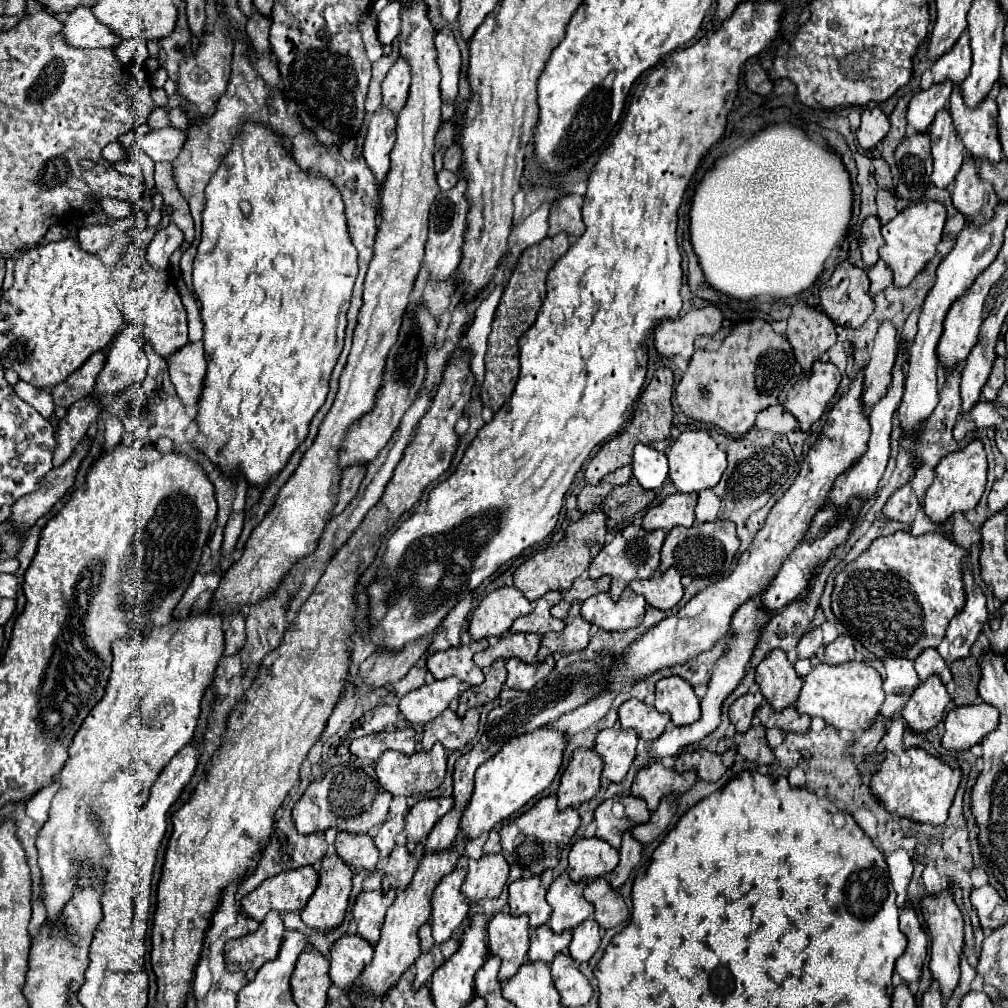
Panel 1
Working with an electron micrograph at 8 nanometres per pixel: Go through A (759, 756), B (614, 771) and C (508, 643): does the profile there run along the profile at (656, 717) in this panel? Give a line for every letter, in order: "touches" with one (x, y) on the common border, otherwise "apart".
A: apart
B: touches (632, 728)
C: apart

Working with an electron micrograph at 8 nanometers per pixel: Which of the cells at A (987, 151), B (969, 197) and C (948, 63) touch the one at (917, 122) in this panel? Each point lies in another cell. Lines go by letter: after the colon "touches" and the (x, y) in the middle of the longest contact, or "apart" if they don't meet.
A: touches (950, 96)
B: apart
C: touches (944, 82)

